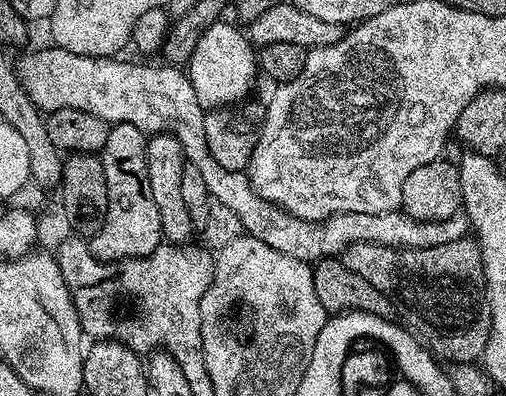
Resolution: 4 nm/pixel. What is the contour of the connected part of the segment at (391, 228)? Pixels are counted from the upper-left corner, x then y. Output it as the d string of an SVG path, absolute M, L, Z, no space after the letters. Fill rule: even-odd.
M50 47L51 49L39 49L36 53L31 53L28 57L23 57L17 61L17 72L19 74L19 81L23 84L23 89L29 95L29 99L41 111L50 111L53 109L60 109L61 107L77 107L77 111L89 111L89 115L97 115L101 119L105 119L108 123L129 123L133 127L137 127L143 133L154 135L157 133L172 133L174 137L179 140L183 148L183 155L186 164L197 167L197 171L201 171L202 177L205 179L205 187L209 187L211 192L212 202L220 201L226 207L229 207L233 214L237 215L243 224L243 232L246 236L256 237L261 239L261 243L269 243L269 247L273 247L273 251L281 251L285 255L293 255L293 259L301 259L308 263L322 261L325 257L334 257L342 254L343 250L348 249L353 243L377 243L385 247L393 247L394 249L424 249L425 247L437 247L441 243L453 243L457 239L468 236L469 226L466 216L456 215L445 219L444 221L422 221L421 219L413 219L408 213L402 212L399 209L393 211L385 211L384 213L338 213L332 217L327 218L325 221L302 221L300 217L292 217L290 213L279 208L277 205L270 205L265 199L261 199L261 195L257 195L257 191L251 186L251 182L246 172L240 171L234 173L225 167L221 167L221 163L217 163L217 159L213 159L213 155L209 155L209 142L205 139L205 119L203 118L204 109L201 103L197 103L197 95L193 91L191 81L188 79L186 72L182 68L166 63L158 63L159 65L134 65L131 61L119 61L118 56L113 57L90 57L89 55L77 55L70 53L58 47Z

